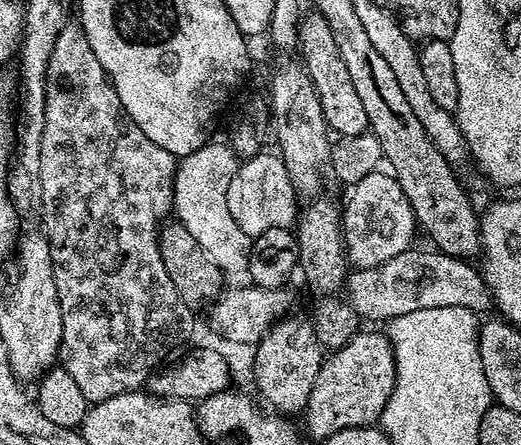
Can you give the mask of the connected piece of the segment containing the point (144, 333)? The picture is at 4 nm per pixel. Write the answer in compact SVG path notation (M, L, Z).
M65 22L54 41L54 49L50 49L50 61L46 65L46 117L42 125L38 184L40 183L40 203L44 206L42 231L48 236L54 285L58 285L58 305L62 305L62 341L58 363L66 369L66 373L70 373L70 377L74 377L78 389L82 389L82 397L86 397L89 404L101 403L110 397L143 388L153 378L157 370L155 367L163 359L170 358L192 335L193 308L187 307L180 300L174 283L170 281L170 273L166 273L166 265L162 265L160 252L161 226L174 211L177 164L177 156L162 149L162 145L154 145L154 141L150 141L150 137L146 137L146 133L138 129L130 113L126 113L111 79L102 69L102 61L94 57L94 49L90 49L90 41L86 41L86 33L79 22Z

